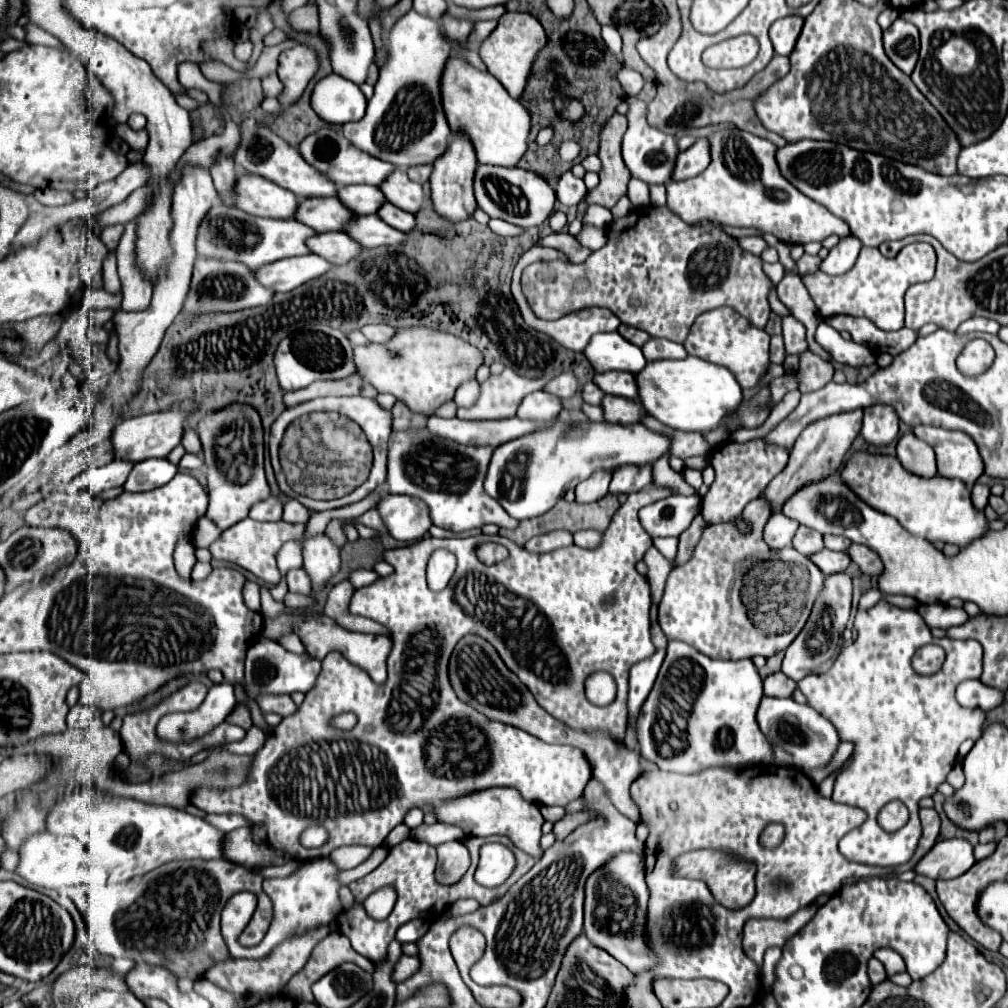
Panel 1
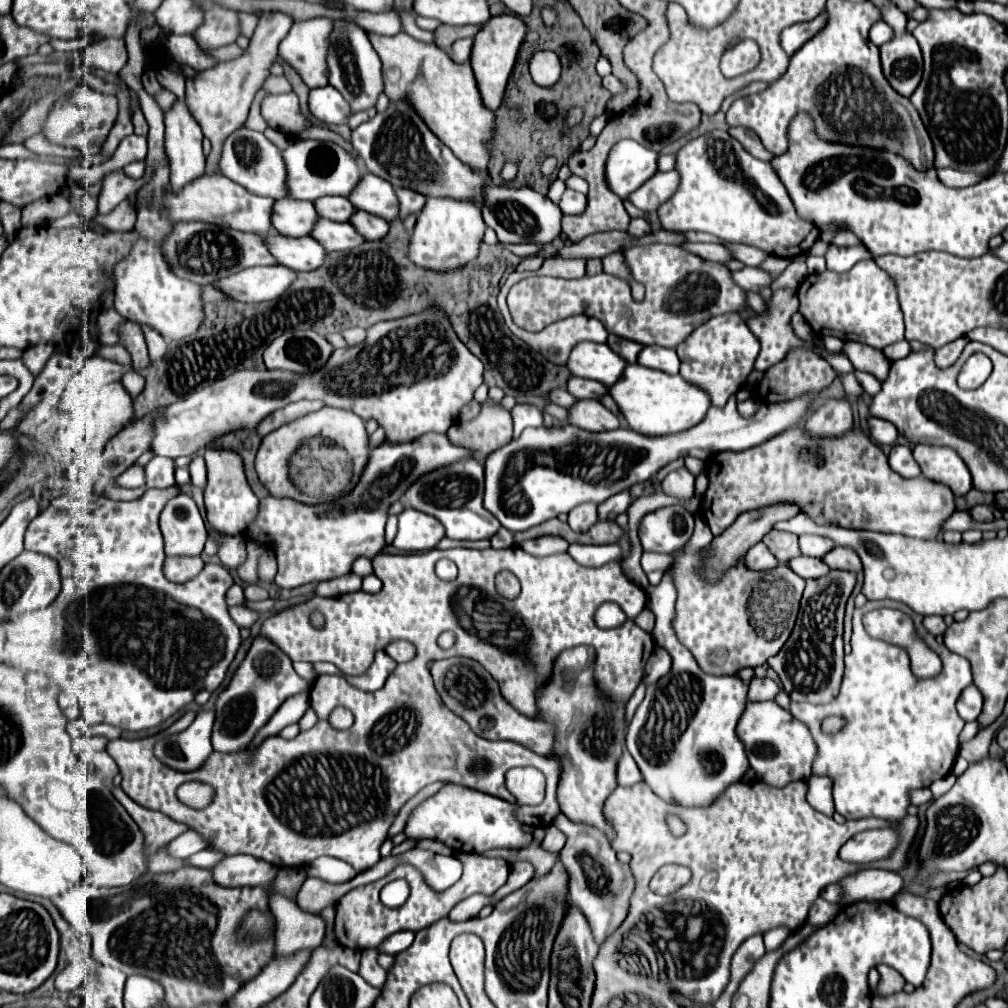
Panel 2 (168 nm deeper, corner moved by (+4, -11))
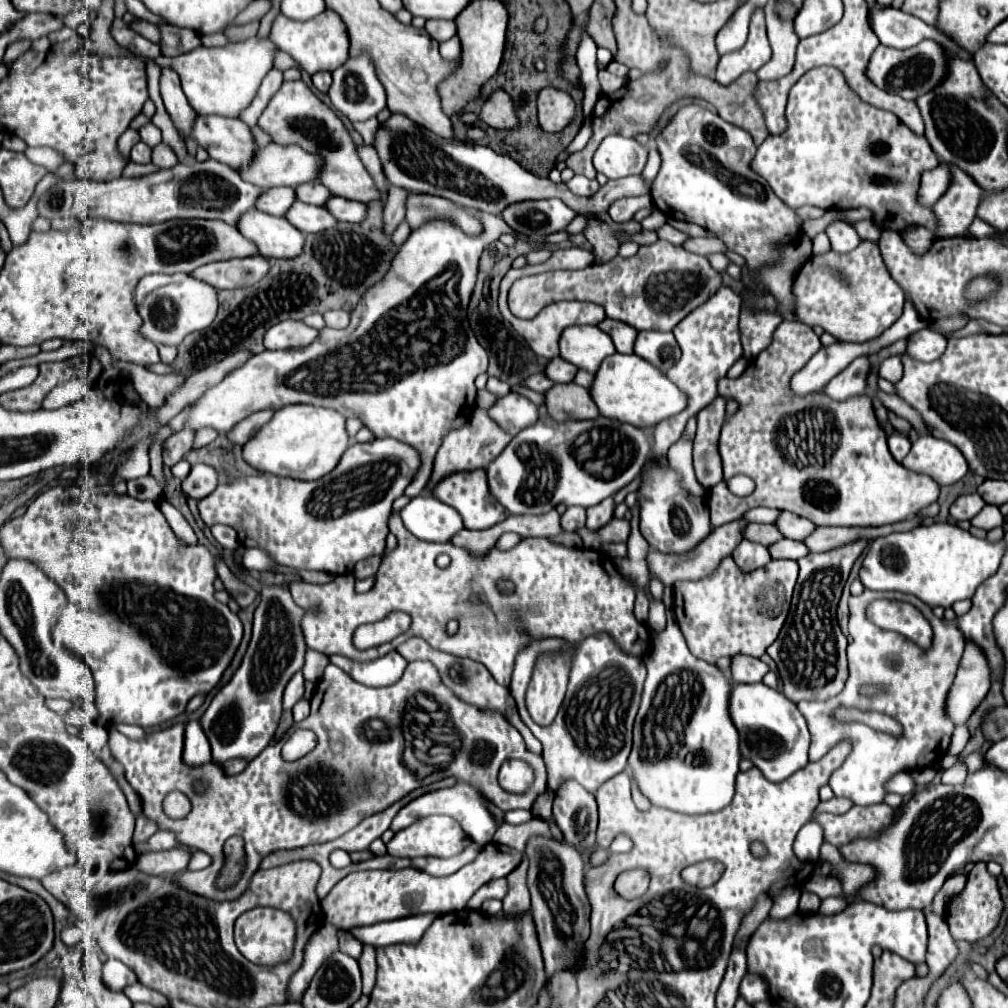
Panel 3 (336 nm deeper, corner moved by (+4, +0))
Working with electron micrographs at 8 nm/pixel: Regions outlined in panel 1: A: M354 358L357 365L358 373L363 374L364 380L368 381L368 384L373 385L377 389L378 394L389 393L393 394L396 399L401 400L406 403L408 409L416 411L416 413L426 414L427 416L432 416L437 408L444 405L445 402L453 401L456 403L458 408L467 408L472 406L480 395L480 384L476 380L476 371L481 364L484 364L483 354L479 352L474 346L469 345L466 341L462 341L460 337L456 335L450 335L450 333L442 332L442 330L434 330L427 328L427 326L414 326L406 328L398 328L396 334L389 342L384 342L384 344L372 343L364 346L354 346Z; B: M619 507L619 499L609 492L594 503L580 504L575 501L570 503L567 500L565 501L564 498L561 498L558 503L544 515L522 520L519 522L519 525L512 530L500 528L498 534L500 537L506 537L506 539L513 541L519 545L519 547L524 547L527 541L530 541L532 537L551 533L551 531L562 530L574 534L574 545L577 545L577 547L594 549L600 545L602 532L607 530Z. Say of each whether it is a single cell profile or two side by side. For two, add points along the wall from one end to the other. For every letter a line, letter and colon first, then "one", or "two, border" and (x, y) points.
A: two, border (475, 378), (466, 380), (454, 392), (452, 400)
B: two, border (601, 532), (593, 529), (581, 529), (574, 534)

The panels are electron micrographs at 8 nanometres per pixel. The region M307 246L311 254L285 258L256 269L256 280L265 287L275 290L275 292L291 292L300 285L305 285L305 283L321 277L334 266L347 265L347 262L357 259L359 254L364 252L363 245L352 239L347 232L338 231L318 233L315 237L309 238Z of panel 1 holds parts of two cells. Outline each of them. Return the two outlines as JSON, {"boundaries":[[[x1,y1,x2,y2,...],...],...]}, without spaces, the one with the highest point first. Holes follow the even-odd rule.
{"boundaries":[[[330,231,310,237,307,246,311,254,323,257,334,266,347,265,364,252,363,245,352,239,347,232]],[[313,254,274,261,255,270,256,280,275,292,291,292,327,273,334,265]]]}

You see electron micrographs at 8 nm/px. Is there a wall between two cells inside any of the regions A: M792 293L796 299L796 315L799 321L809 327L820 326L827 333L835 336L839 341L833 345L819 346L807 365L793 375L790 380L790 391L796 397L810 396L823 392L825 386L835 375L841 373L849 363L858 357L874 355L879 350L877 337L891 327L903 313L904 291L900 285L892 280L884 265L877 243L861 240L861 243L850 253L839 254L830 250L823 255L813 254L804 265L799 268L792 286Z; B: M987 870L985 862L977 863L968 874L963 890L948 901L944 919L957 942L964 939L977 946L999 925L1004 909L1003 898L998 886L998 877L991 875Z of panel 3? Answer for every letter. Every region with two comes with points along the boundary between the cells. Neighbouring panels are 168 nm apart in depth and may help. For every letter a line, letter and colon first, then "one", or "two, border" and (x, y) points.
A: two, border (874, 339), (858, 343), (839, 340)
B: one

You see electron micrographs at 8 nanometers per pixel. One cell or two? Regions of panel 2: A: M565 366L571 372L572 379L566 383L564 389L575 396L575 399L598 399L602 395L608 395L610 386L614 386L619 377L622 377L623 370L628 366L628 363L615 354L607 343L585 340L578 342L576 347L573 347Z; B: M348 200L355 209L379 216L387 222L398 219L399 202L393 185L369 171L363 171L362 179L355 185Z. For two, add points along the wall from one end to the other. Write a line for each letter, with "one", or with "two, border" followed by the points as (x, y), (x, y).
A: two, border (572, 376), (576, 375), (598, 380), (608, 390)
B: one

